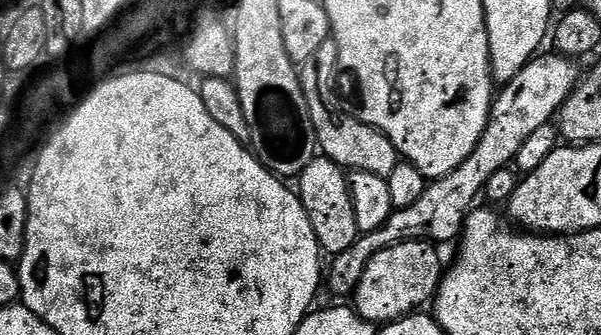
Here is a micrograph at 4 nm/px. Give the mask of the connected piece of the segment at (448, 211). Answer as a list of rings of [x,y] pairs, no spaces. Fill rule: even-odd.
[[[557,53],[539,54],[531,59],[530,64],[510,83],[505,84],[497,92],[494,108],[490,111],[490,120],[484,129],[484,137],[472,151],[472,157],[460,165],[452,173],[442,179],[433,180],[426,191],[408,207],[396,209],[392,217],[380,229],[367,235],[359,234],[358,240],[344,253],[333,256],[328,263],[328,287],[338,295],[353,296],[358,287],[360,277],[364,277],[364,269],[376,253],[397,243],[432,243],[443,245],[459,238],[466,227],[466,216],[479,202],[492,173],[513,164],[516,153],[520,153],[520,145],[532,137],[532,132],[540,129],[540,125],[551,122],[561,111],[564,101],[574,92],[580,82],[579,64],[575,60]]]

